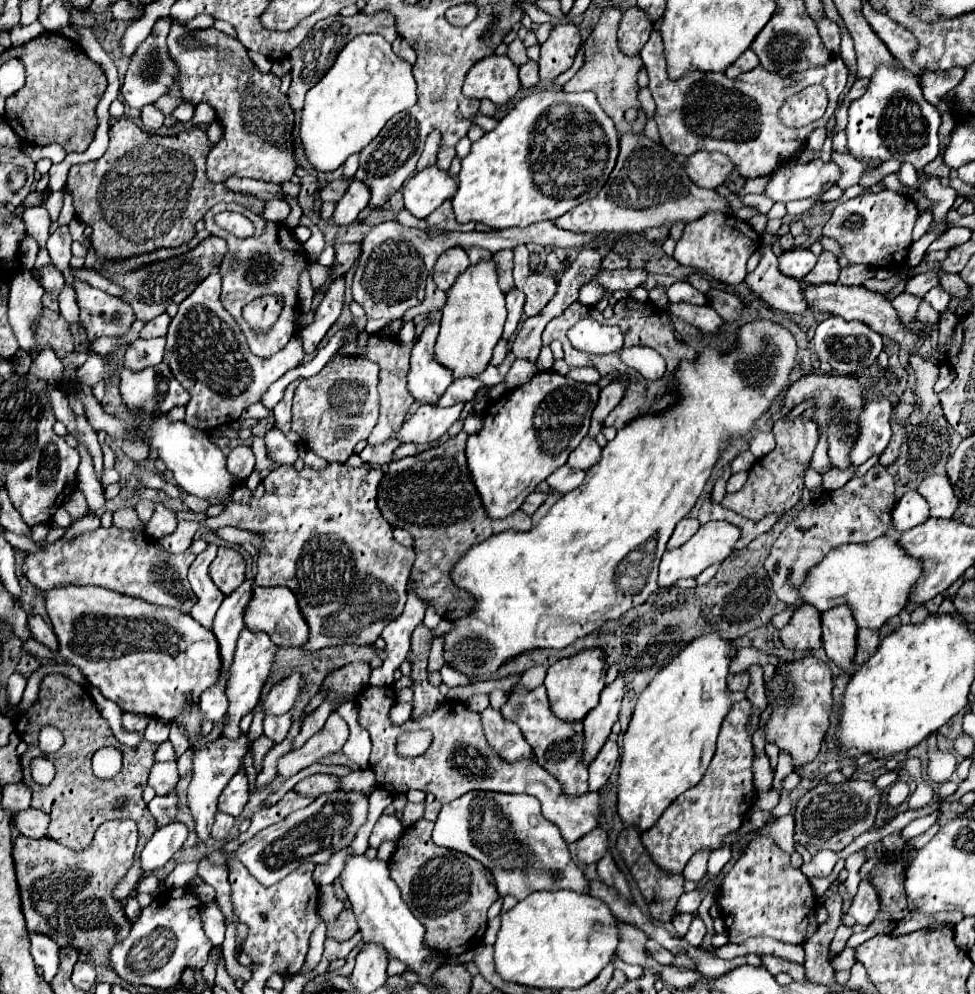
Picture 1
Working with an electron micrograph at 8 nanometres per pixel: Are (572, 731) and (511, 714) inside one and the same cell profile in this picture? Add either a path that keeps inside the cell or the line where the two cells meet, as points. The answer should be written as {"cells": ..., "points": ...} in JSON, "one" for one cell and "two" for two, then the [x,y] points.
{"cells":"one","points":[[537,727]]}

